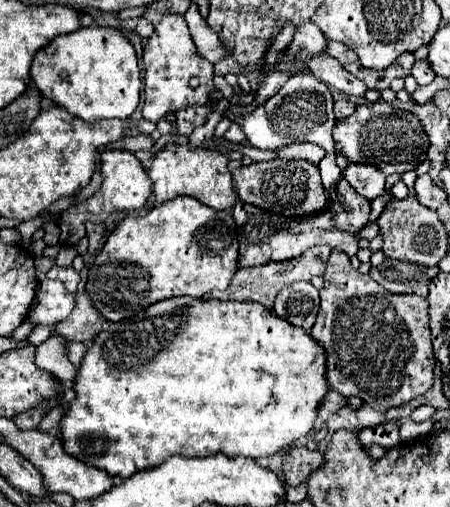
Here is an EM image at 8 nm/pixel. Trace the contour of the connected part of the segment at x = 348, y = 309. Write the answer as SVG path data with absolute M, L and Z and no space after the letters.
M333 251L323 275L325 285L321 293L321 307L317 321L311 329L311 337L321 343L327 355L327 383L341 395L361 397L363 403L377 411L387 411L389 407L399 407L411 399L423 395L433 385L433 345L429 331L427 301L417 295L393 295L387 293L369 275L355 271L349 265L349 257L341 251Z

